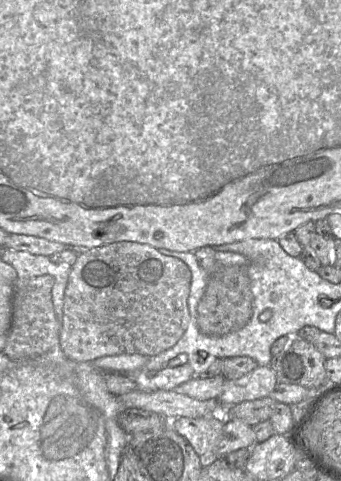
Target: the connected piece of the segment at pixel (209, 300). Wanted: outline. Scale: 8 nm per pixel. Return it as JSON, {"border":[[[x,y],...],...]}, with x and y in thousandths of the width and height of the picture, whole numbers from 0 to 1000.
{"border":[[[628,511],[569,522],[581,549],[610,568],[613,584],[578,638],[584,686],[610,699],[642,701],[718,680],[742,653],[742,611],[721,555],[648,549],[633,536]]]}

